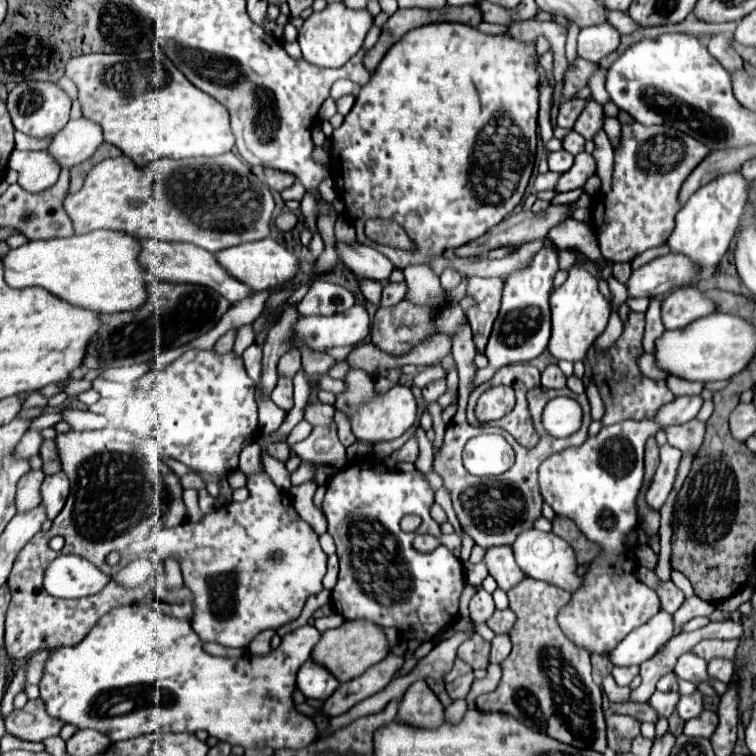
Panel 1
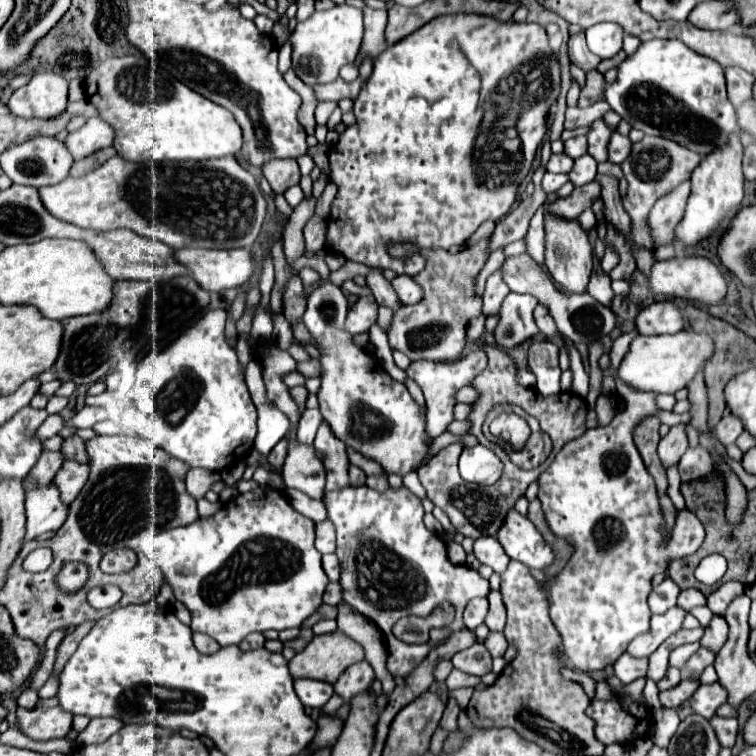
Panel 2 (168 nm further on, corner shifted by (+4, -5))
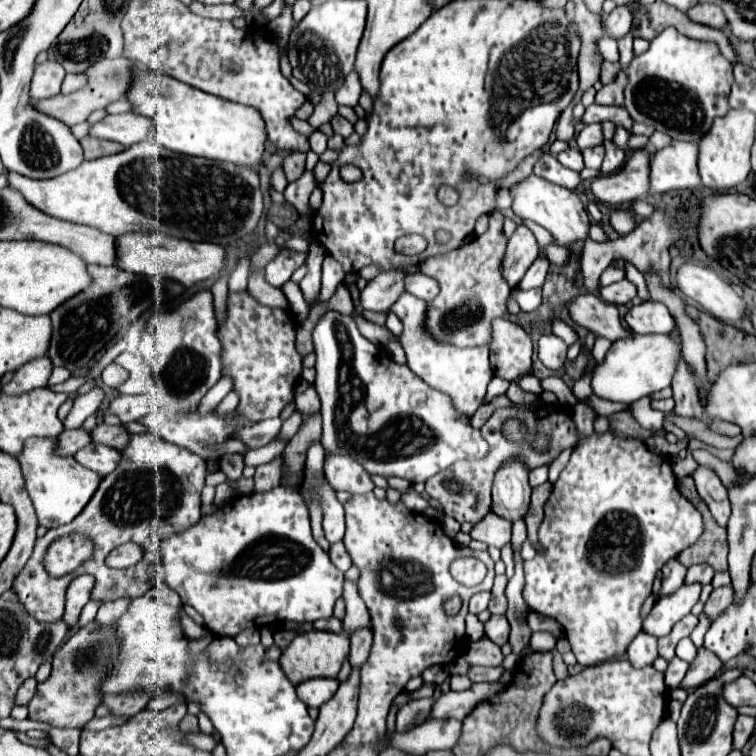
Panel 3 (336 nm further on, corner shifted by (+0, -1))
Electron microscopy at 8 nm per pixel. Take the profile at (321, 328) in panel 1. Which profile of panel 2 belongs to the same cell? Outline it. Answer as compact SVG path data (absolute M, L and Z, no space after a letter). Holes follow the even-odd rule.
M372 296L370 298L358 298L354 308L350 308L350 312L348 312L344 330L348 334L352 334L352 336L368 332L368 328L376 320L376 316L378 316L378 304L376 304L376 300Z

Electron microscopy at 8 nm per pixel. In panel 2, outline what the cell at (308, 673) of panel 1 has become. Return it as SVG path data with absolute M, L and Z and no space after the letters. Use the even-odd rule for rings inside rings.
M310 678L294 680L294 690L296 690L300 702L304 706L312 706L312 708L322 708L334 694L332 684L320 682L320 680L310 680Z

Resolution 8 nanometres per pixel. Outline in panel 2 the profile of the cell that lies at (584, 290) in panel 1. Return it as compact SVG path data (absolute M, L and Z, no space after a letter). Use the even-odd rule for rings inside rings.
M548 212L544 214L544 222L546 222L546 266L550 276L566 296L586 294L588 280L592 274L592 246L588 242L588 234L580 228L576 220L558 220Z

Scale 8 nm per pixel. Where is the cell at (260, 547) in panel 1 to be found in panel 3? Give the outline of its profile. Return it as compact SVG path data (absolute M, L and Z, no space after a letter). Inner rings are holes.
M278 486L274 490L270 490L270 510L248 510L248 506L244 508L244 502L242 502L242 508L238 510L238 504L236 504L236 510L216 510L214 514L210 516L204 516L200 518L198 524L194 524L194 528L188 528L186 532L178 534L178 536L170 536L166 538L162 544L160 544L160 554L164 558L164 572L162 572L162 578L164 582L180 596L182 604L188 604L192 606L194 610L198 610L202 616L204 616L204 626L214 632L216 636L236 636L242 628L260 628L260 626L266 626L266 624L276 624L280 620L294 620L294 622L314 622L318 618L330 618L332 616L332 610L334 610L334 602L342 596L342 582L344 582L344 572L340 572L330 556L316 544L316 540L312 538L312 530L310 530L310 514L308 514L308 508L302 500L302 496L298 492L292 492L292 490L286 490L284 486Z

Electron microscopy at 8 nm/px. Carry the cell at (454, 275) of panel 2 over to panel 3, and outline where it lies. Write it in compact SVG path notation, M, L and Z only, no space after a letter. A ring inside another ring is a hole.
M494 210L494 212L488 214L488 220L490 220L490 228L482 236L476 236L470 244L460 246L456 252L448 252L444 256L434 256L434 258L420 262L420 272L436 278L440 282L440 294L430 304L428 320L426 320L428 332L438 340L446 340L446 342L452 342L452 344L458 344L458 346L490 344L492 342L492 320L508 314L506 300L508 300L508 294L510 294L510 286L502 276L502 258L504 258L506 244L508 244L506 236L502 232L504 216L500 214L500 210Z

